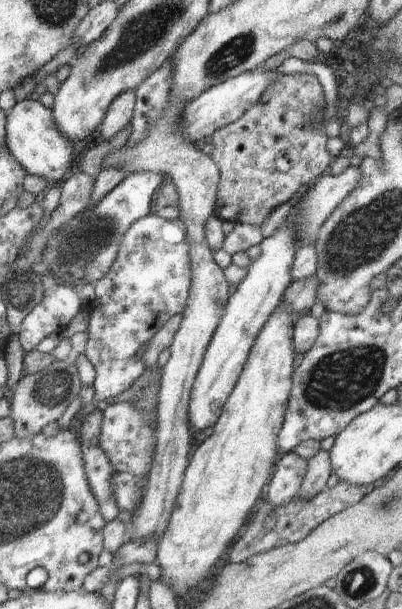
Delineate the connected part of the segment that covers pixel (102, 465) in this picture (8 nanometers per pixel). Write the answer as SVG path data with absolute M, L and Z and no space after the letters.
M81 444L81 447L85 473L91 491L97 498L101 515L109 523L116 519L120 511L111 489L113 468L110 459L99 444L96 447L87 447Z

